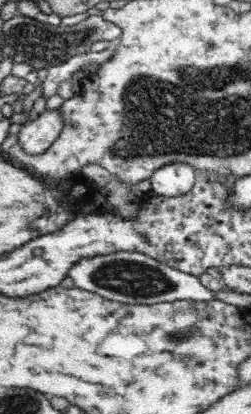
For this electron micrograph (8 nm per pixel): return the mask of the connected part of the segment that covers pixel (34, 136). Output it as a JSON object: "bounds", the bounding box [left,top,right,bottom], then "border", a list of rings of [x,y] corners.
{"bounds":[17,109,63,155],"border":[[[57,109],[45,111],[34,121],[23,125],[17,135],[21,149],[29,155],[43,154],[57,140],[63,119]]]}

